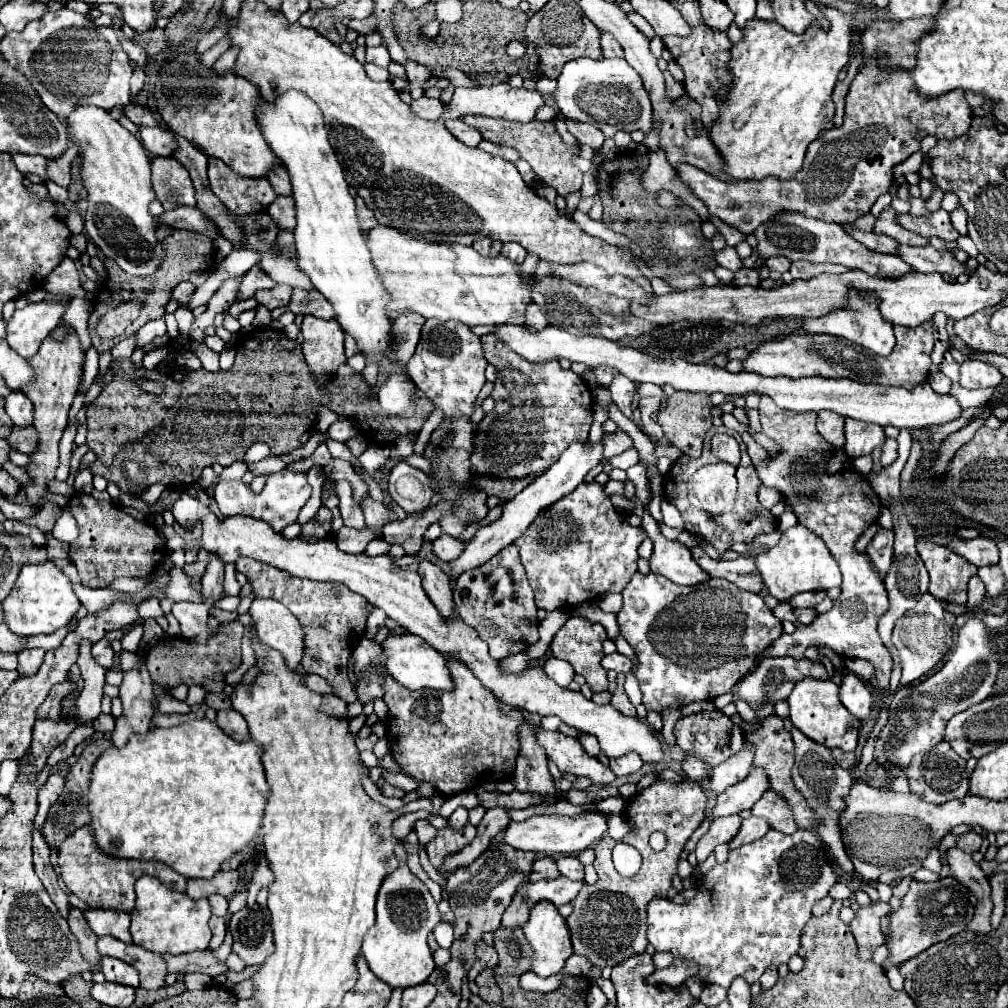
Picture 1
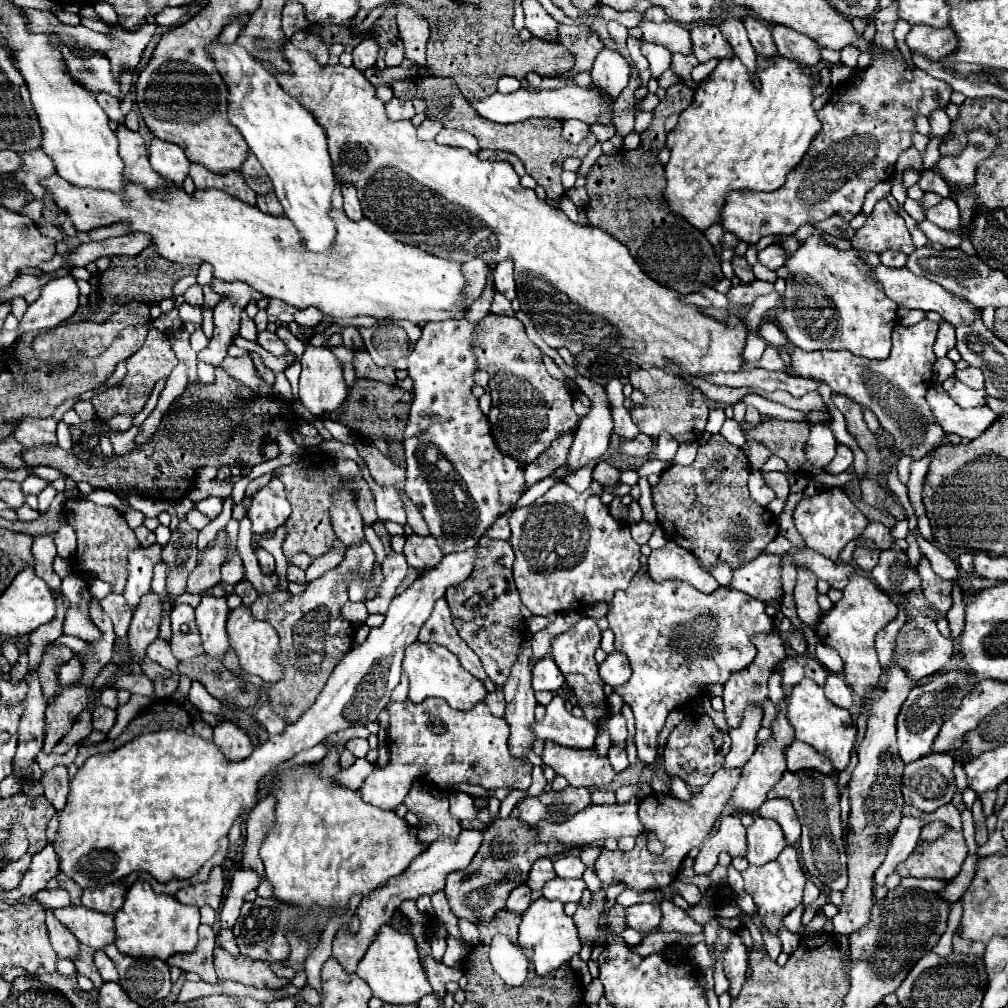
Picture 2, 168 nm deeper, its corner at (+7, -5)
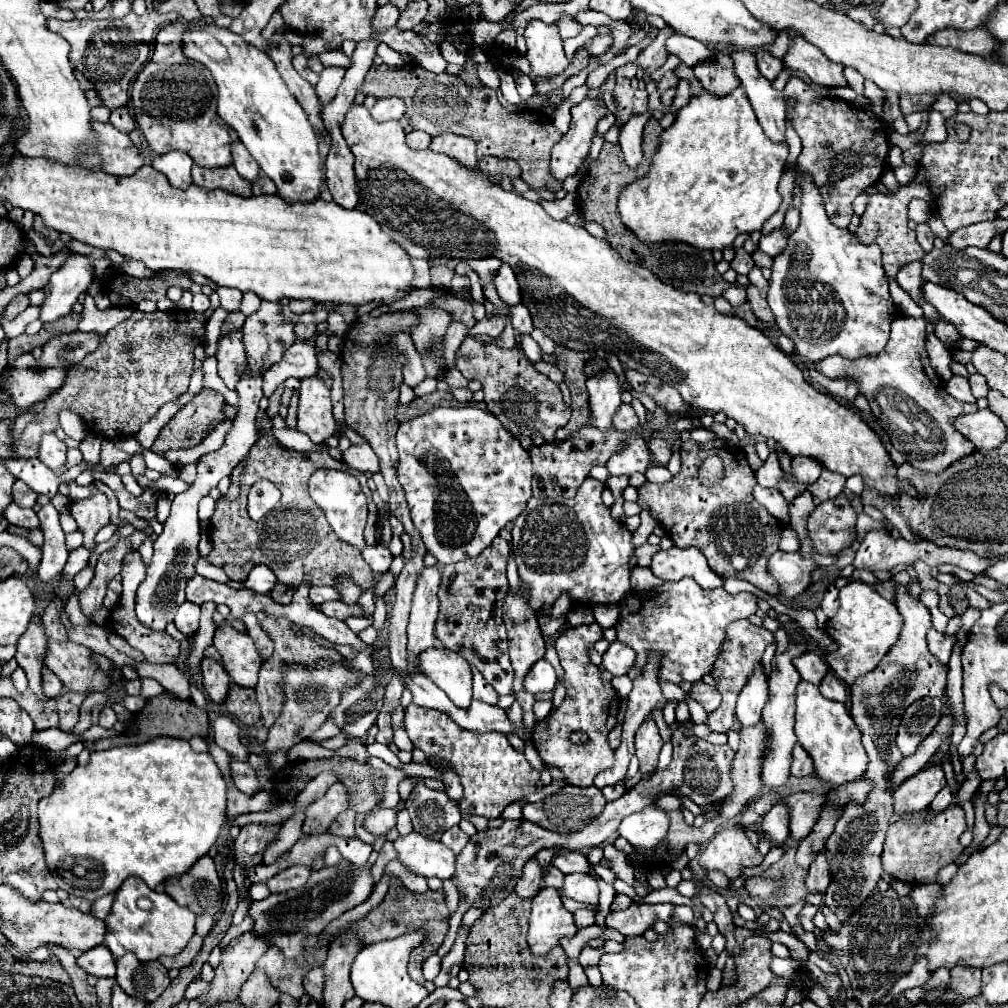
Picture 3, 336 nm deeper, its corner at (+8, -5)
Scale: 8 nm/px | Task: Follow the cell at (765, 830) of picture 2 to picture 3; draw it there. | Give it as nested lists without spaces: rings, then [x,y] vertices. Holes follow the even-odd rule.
[[[779,799],[771,811],[761,821],[763,835],[773,845],[783,845],[789,837],[789,805],[785,805],[785,799]]]

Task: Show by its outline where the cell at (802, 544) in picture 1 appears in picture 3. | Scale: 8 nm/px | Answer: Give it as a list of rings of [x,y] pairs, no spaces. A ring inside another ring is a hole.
[[[873,529],[861,541],[861,547],[859,547],[857,557],[855,557],[855,567],[857,569],[863,567],[863,569],[869,569],[869,571],[887,571],[887,569],[891,571],[901,563],[913,565],[915,561],[923,561],[931,569],[935,569],[939,565],[957,565],[957,567],[973,571],[973,573],[983,573],[985,569],[989,569],[989,565],[993,565],[993,561],[985,561],[985,557],[977,557],[977,553],[965,553],[961,549],[939,547],[939,545],[933,545],[931,541],[915,541],[915,543],[911,543],[911,541],[905,541],[903,537],[895,539],[889,529]]]

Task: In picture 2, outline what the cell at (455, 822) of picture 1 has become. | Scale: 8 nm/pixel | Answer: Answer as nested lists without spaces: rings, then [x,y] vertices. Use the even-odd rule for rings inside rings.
[[[450,793],[448,795],[448,801],[450,801],[450,815],[458,821],[474,821],[478,817],[478,809],[474,805],[474,799],[468,795],[468,793]]]

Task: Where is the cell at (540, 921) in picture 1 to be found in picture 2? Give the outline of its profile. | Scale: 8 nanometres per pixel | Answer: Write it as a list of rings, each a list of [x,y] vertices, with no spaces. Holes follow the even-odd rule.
[[[544,897],[532,901],[528,911],[522,915],[522,923],[520,923],[520,933],[518,935],[520,935],[518,937],[518,945],[522,949],[530,951],[532,961],[534,961],[534,969],[542,977],[546,977],[546,973],[552,973],[560,965],[568,963],[582,949],[578,933],[576,933],[576,925],[574,925],[572,917],[568,917],[564,913],[564,905],[560,901],[548,901]]]

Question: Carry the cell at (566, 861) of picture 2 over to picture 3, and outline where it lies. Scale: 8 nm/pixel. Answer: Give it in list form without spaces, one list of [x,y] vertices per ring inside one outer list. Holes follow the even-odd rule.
[[[561,851],[553,859],[553,865],[565,875],[567,873],[587,873],[589,869],[589,861],[581,851]]]

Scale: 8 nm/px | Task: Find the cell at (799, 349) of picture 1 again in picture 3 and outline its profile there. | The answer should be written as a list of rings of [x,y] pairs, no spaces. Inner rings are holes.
[[[897,317],[891,325],[889,343],[877,357],[861,357],[855,361],[827,357],[825,361],[819,361],[819,371],[831,379],[853,377],[859,391],[869,399],[873,415],[889,431],[893,447],[907,457],[907,463],[921,471],[941,473],[953,461],[975,451],[975,445],[953,429],[953,421],[961,413],[977,411],[977,405],[957,401],[945,391],[945,383],[929,365],[925,351],[925,325],[925,319]]]

